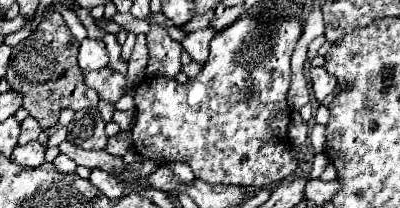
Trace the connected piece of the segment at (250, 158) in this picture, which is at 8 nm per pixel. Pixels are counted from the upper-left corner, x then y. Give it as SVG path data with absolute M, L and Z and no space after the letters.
M238 18L234 24L224 28L220 36L216 36L210 42L210 56L202 68L202 72L196 78L190 78L188 84L178 84L174 78L166 76L146 76L140 86L134 90L134 102L136 102L136 122L132 128L132 138L134 138L134 148L140 156L148 160L156 160L158 164L170 164L170 162L188 162L194 176L208 182L208 184L242 184L242 186L268 186L274 182L280 182L294 174L298 162L292 156L292 146L288 144L288 120L290 120L290 110L286 102L286 92L290 88L290 56L296 46L296 42L302 36L302 28L298 20L278 20L278 18Z

